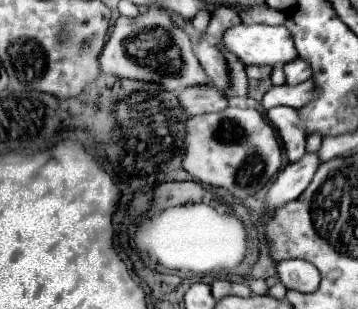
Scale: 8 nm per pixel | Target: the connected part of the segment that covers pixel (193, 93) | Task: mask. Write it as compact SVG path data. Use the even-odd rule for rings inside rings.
M192 86L178 92L178 102L188 116L218 112L228 106L228 98L214 86Z

